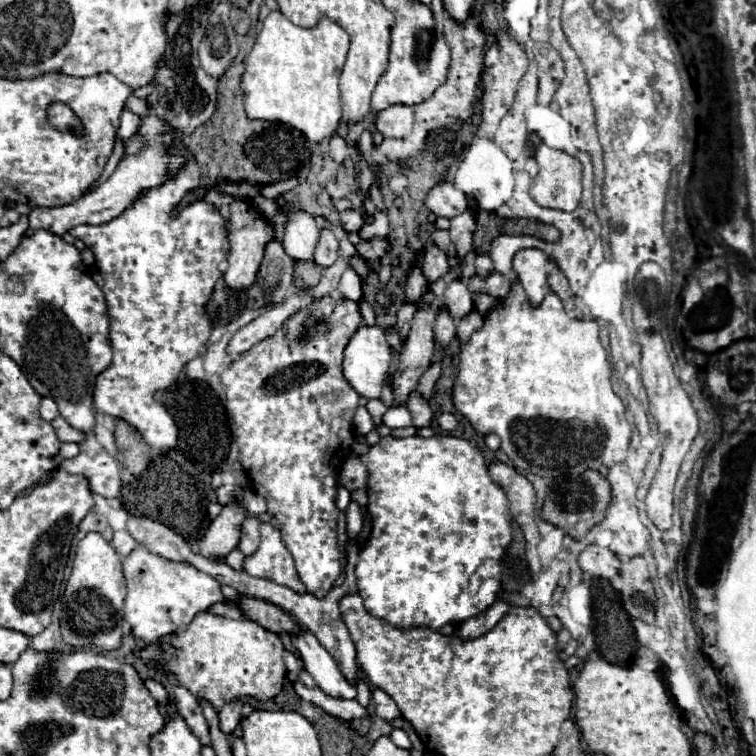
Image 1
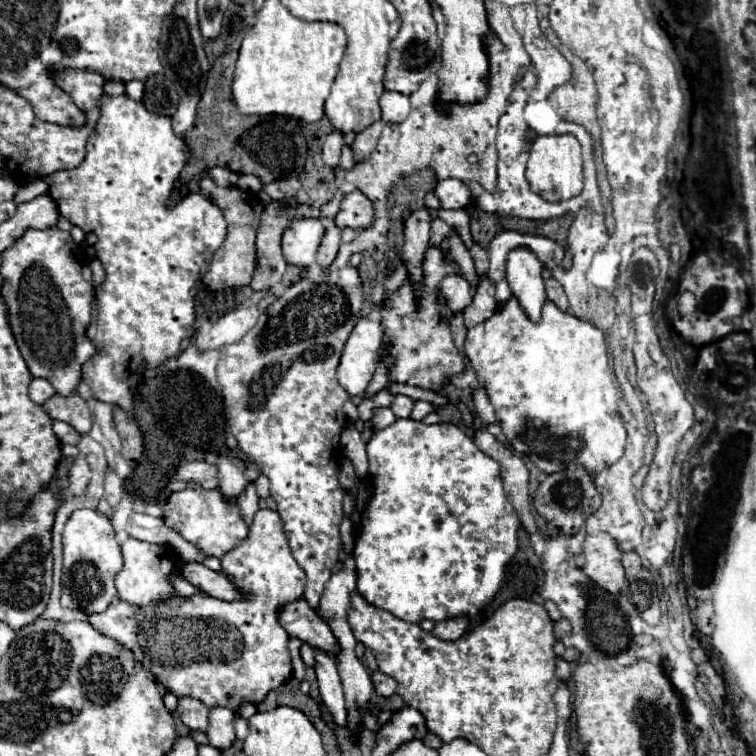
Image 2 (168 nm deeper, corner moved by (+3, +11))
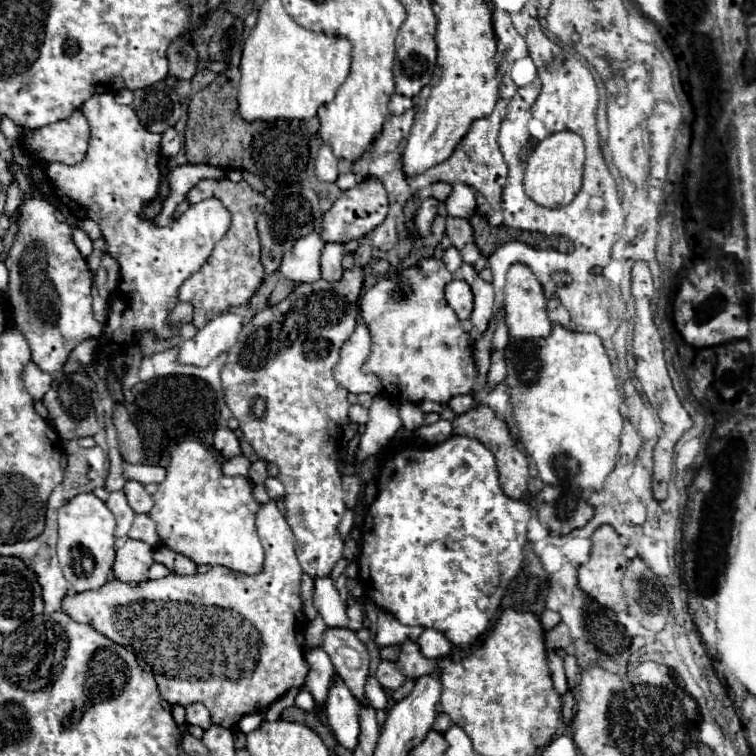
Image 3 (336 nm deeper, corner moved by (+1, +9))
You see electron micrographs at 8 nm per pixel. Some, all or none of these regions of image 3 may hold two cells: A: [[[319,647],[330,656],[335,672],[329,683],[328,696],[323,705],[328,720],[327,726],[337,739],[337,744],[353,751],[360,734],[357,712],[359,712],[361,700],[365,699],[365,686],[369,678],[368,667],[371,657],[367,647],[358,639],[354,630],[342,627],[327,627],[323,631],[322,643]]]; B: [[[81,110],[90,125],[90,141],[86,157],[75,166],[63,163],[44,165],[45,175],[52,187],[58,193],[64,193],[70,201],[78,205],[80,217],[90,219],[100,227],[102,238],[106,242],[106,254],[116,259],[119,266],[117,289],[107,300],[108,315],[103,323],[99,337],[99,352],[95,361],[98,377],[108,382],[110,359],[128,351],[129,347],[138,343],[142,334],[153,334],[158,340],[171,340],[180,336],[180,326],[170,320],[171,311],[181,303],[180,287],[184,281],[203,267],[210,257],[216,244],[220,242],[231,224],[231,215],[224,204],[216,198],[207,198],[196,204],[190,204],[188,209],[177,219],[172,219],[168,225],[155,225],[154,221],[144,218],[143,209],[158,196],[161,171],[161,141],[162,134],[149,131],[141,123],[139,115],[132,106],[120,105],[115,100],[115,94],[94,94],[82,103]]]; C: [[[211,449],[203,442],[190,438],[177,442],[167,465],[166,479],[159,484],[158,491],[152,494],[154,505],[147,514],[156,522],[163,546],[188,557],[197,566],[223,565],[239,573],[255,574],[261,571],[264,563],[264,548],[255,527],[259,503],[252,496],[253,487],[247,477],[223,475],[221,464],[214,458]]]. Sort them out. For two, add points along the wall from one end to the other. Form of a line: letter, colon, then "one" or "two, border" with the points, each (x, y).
A: two, border (335, 674), (342, 679), (359, 702)
B: one
C: one

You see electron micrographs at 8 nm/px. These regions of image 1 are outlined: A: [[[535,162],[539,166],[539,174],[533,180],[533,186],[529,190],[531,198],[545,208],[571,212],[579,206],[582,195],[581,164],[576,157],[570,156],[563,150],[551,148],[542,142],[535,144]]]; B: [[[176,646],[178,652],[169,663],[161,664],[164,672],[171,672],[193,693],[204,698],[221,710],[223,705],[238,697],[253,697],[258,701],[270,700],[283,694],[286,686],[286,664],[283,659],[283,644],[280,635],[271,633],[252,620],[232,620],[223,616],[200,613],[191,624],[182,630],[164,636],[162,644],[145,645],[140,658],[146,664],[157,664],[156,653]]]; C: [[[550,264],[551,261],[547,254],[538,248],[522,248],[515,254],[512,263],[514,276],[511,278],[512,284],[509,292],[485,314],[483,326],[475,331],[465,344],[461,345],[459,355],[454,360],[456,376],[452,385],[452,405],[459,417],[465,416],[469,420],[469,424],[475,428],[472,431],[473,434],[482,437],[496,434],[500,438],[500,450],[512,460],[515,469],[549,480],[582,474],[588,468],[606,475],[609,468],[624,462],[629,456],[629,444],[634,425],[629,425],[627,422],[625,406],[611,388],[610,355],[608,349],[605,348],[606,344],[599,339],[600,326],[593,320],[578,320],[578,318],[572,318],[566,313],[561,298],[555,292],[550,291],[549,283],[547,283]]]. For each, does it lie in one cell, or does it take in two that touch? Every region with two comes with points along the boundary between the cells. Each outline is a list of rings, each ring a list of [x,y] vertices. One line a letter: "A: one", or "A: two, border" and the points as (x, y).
A: one
B: one
C: two, border (514, 276), (518, 279), (528, 299), (535, 305), (550, 291)

